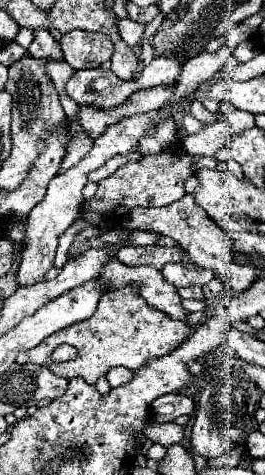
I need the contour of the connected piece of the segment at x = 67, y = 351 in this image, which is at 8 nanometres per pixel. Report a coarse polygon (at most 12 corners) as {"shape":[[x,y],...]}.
{"shape":[[63,344],[53,351],[52,362],[70,362],[76,348]]}

